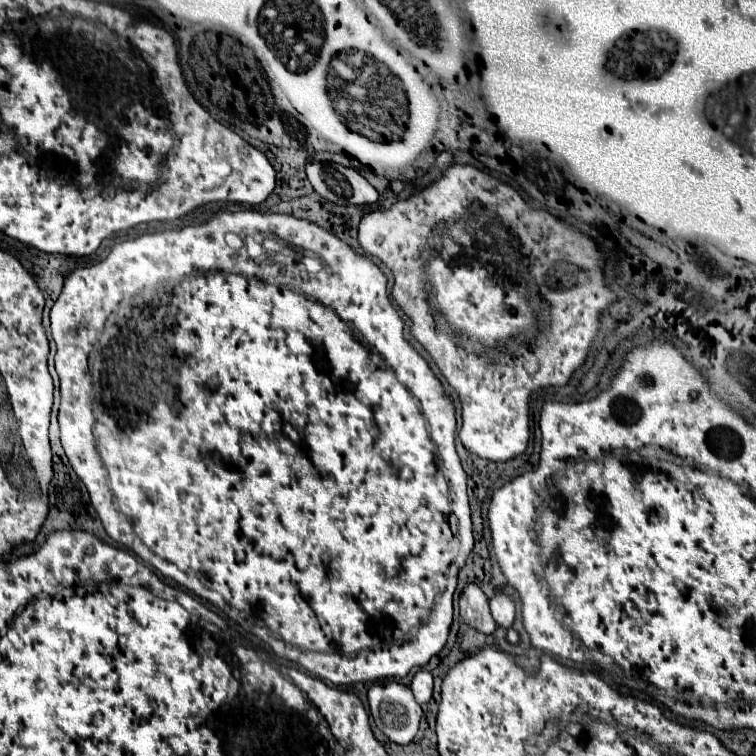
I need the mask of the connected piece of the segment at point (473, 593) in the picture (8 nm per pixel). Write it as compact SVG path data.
M468 583L460 595L460 617L466 625L480 633L494 633L496 623L488 611L488 597L474 583Z

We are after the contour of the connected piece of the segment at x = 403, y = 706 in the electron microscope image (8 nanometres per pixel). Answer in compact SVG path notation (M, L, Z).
M380 681L368 689L370 715L376 727L394 743L406 745L414 739L422 709L410 687L396 681Z

